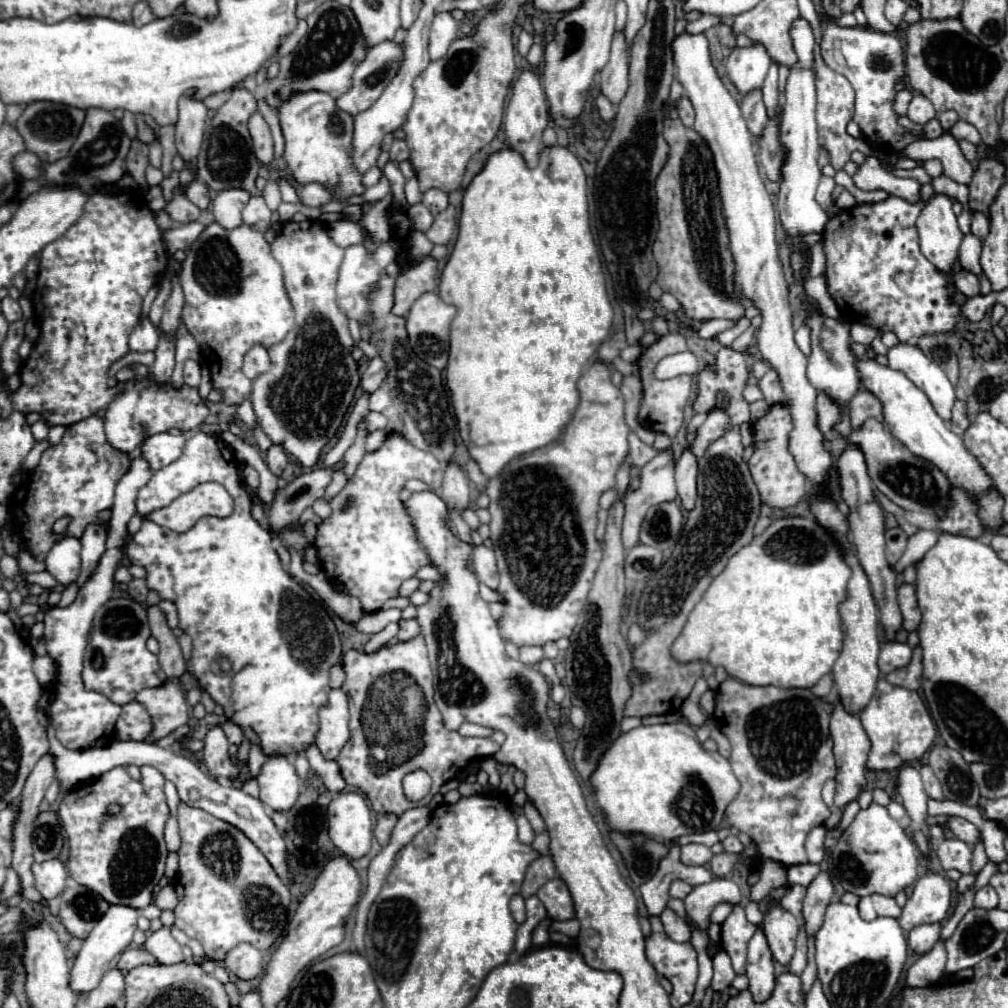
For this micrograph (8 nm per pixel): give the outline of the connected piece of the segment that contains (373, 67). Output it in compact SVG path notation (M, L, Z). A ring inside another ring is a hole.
M384 41L382 45L370 47L366 59L352 75L350 91L336 99L338 109L358 115L360 111L366 111L370 105L374 105L382 89L398 71L398 61L402 61L402 49L394 41Z

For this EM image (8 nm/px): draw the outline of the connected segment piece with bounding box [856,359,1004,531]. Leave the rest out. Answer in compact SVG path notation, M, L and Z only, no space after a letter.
M858 359L856 369L860 375L860 385L870 391L880 403L884 413L884 423L890 429L890 433L900 439L914 455L938 465L942 473L948 477L948 481L954 487L962 487L968 493L978 497L980 503L980 519L986 527L986 531L996 531L1002 525L1002 497L996 491L990 491L992 481L986 475L986 471L978 465L976 457L970 455L962 443L962 439L952 433L944 419L934 411L932 403L928 401L926 393L918 389L902 371L892 369L888 365L880 365L874 359Z

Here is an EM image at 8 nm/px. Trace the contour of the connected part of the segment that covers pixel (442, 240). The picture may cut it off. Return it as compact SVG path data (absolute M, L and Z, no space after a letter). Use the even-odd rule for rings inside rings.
M450 205L446 211L442 211L434 217L434 223L426 231L426 237L434 245L446 245L454 233L454 227L456 227L456 209Z

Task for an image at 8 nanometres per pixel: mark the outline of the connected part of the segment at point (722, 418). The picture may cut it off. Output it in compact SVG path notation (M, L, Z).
M712 411L708 419L698 427L698 437L694 441L694 453L702 457L708 451L710 443L720 439L726 431L730 431L730 427L732 427L730 419L722 411Z

